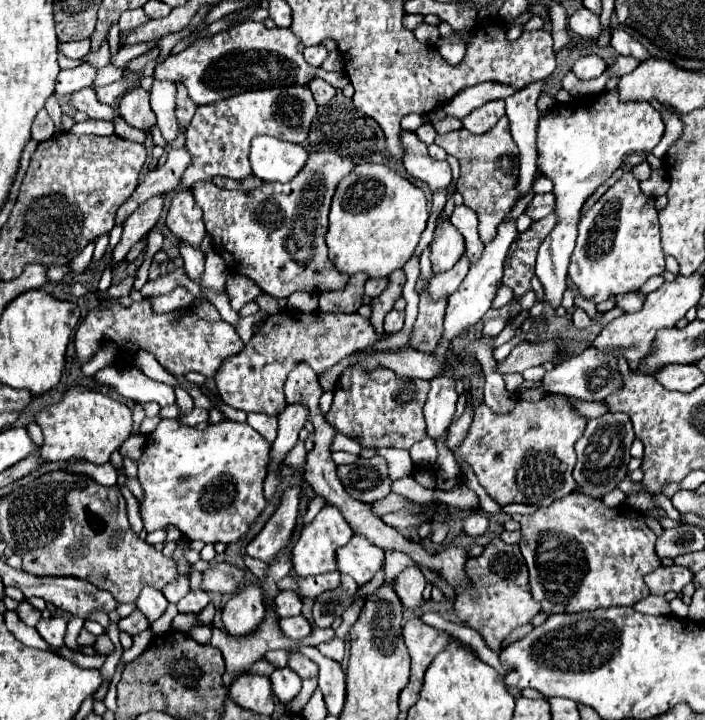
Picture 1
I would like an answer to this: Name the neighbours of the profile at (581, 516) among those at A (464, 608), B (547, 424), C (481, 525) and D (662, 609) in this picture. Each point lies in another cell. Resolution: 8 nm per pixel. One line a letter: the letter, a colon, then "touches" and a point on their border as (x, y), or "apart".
A: touches (528, 577)
B: touches (556, 500)
C: apart
D: touches (641, 600)

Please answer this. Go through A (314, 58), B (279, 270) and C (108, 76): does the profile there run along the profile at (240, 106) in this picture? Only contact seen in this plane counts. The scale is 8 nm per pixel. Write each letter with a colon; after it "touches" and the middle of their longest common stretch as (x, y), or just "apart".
A: apart
B: touches (201, 180)
C: apart

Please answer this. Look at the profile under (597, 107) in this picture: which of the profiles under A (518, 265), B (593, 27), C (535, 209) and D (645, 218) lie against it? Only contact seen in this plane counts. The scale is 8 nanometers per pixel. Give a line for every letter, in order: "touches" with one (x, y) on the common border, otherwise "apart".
A: touches (544, 239)
B: apart
C: touches (554, 200)
D: touches (574, 246)

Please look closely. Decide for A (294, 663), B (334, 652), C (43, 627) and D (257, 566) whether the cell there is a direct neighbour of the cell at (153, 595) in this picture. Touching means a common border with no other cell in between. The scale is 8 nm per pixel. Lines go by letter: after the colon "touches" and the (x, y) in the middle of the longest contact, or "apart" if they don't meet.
A: apart
B: apart
C: apart
D: apart

